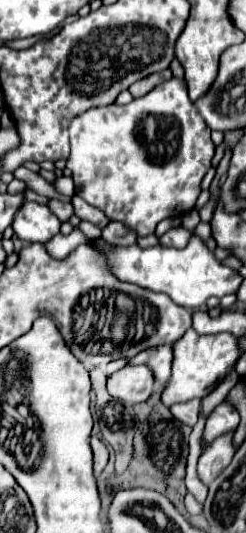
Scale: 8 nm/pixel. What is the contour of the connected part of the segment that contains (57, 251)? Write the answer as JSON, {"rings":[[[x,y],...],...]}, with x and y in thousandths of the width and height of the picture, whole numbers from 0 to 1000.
{"rings":[[[305,428],[280,443],[232,439],[232,443],[215,443],[215,450],[191,450],[191,454],[183,454],[183,465],[191,465],[199,480],[256,488],[280,473],[297,473],[297,465],[313,465],[321,458],[362,458],[362,454],[370,454],[370,450],[354,450],[354,447]]]}

